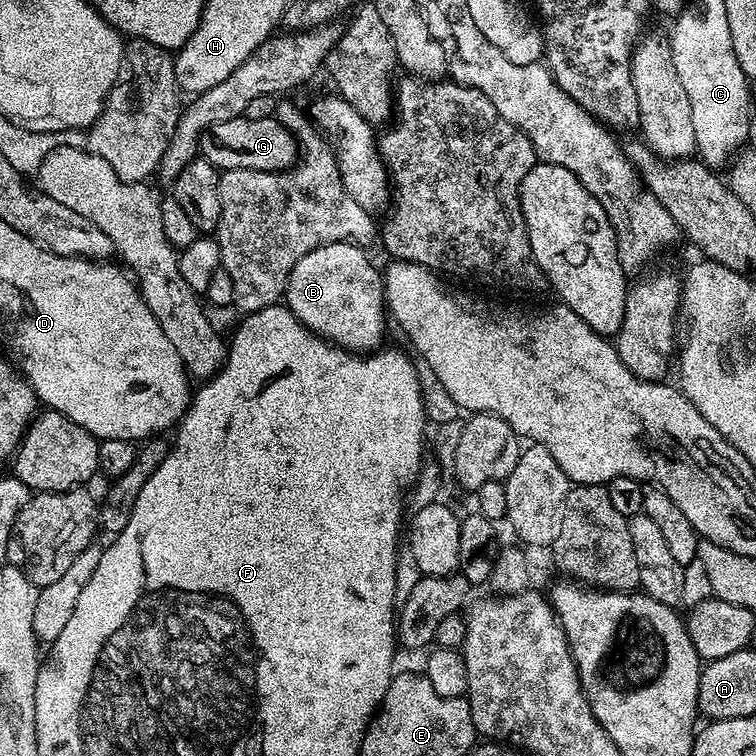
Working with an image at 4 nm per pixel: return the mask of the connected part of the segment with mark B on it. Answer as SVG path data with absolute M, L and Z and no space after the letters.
M334 242L326 246L318 246L318 250L310 250L290 270L288 285L284 291L283 303L300 321L314 334L324 340L330 340L337 348L347 348L357 354L368 354L379 349L384 340L384 316L386 320L386 305L384 303L384 282L381 269L372 265L365 249L359 244Z

